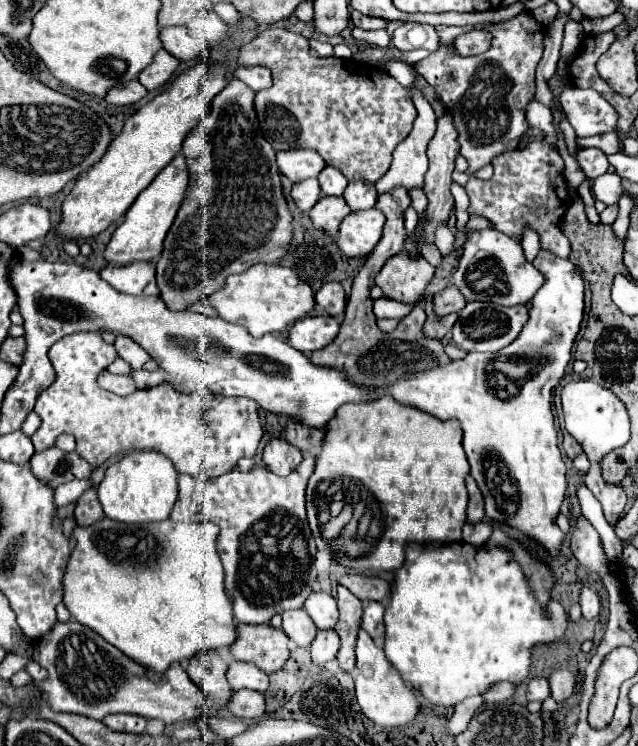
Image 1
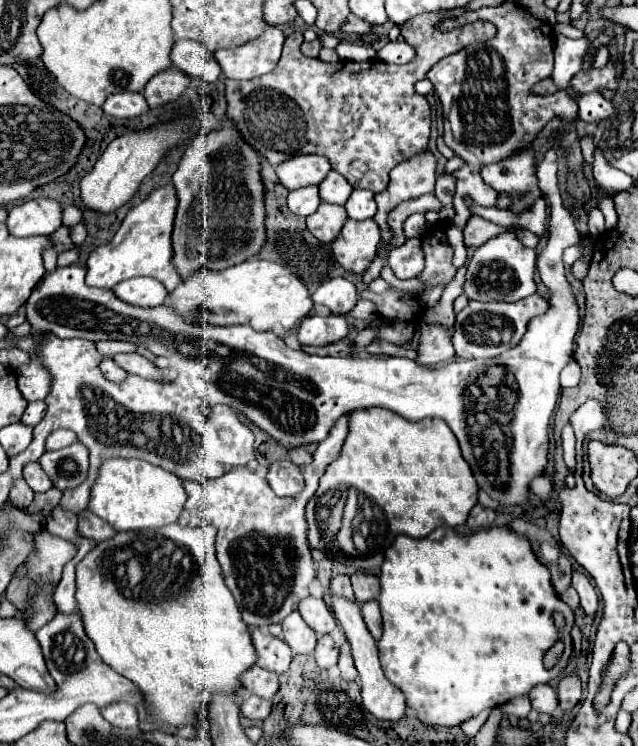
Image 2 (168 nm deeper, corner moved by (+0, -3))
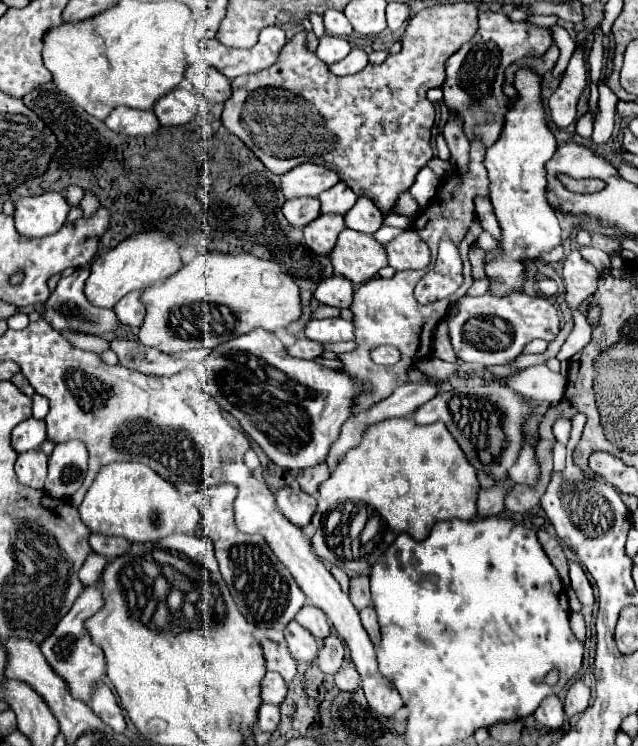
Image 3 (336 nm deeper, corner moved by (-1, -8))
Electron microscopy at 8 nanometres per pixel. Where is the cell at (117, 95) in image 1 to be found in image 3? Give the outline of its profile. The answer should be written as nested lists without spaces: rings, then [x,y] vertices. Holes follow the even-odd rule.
[[[114,108],[110,116],[104,120],[104,124],[114,130],[122,132],[128,136],[138,136],[138,134],[150,134],[160,128],[158,118],[154,116],[152,110],[134,110],[134,108]]]

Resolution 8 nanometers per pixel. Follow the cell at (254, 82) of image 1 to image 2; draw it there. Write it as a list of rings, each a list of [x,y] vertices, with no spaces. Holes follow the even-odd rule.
[[[267,25],[259,39],[245,43],[235,49],[217,49],[215,59],[219,61],[225,77],[229,79],[253,79],[275,69],[285,35],[279,27]]]

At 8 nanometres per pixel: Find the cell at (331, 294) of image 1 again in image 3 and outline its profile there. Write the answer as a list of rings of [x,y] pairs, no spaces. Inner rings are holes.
[[[332,276],[320,282],[320,286],[314,292],[314,298],[324,304],[324,306],[334,306],[334,308],[350,308],[352,304],[352,282],[346,280],[344,276]]]

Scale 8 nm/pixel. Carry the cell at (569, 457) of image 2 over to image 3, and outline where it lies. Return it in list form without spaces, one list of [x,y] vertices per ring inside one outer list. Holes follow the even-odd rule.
[[[556,420],[554,422],[554,436],[560,444],[568,442],[568,432],[570,432],[570,420]]]

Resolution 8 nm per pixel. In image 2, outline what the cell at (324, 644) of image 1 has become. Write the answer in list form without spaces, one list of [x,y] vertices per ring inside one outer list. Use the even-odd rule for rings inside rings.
[[[331,635],[319,637],[317,647],[315,647],[315,661],[317,661],[317,665],[321,669],[329,669],[329,667],[337,665],[337,659],[339,659],[339,647],[335,645],[333,637]]]

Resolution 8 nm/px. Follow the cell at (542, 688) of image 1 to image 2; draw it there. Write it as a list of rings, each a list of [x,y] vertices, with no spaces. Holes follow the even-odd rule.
[[[551,685],[533,687],[531,693],[529,693],[529,699],[531,699],[531,705],[533,705],[535,711],[541,711],[541,713],[547,713],[547,715],[557,713],[559,701],[557,701],[557,693]]]

